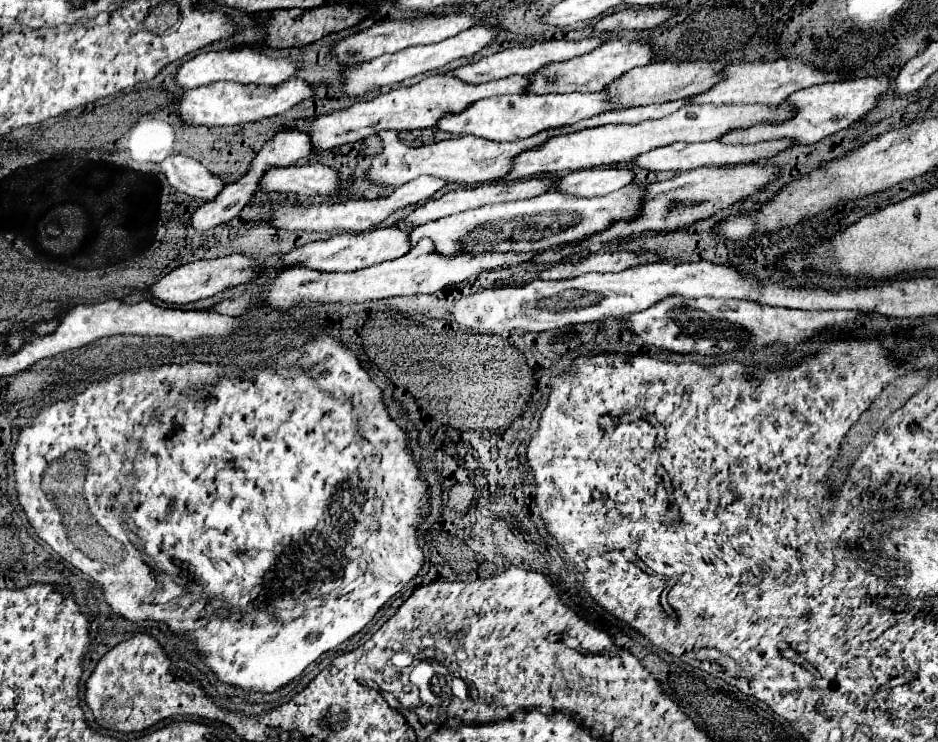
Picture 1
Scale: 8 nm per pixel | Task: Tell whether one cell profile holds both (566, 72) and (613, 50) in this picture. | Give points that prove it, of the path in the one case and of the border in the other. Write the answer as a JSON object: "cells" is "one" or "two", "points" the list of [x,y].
{"cells":"one","points":[[589,66]]}

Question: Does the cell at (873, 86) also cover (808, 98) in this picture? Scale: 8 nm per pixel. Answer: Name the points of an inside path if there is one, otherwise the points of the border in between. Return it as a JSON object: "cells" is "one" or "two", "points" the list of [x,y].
{"cells":"one","points":[[839,91]]}

